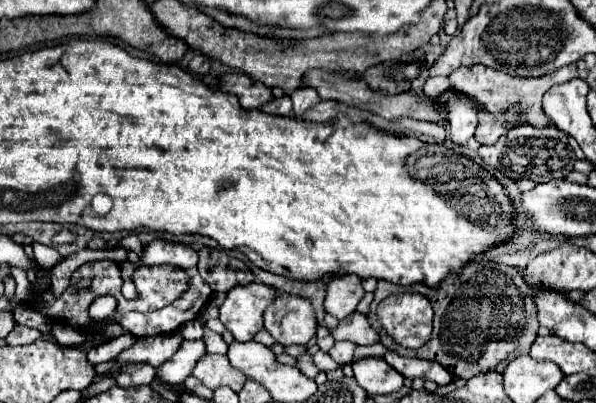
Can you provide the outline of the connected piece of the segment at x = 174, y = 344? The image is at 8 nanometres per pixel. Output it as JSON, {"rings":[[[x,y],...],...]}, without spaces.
{"rings":[[[180,333],[136,339],[136,343],[132,347],[124,349],[116,359],[106,361],[106,363],[98,363],[96,377],[110,375],[114,371],[114,367],[122,367],[124,363],[148,363],[152,367],[160,367],[160,363],[168,361],[178,351],[180,343],[182,343]]]}

